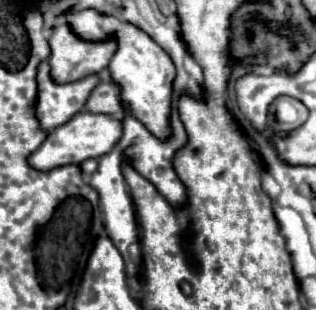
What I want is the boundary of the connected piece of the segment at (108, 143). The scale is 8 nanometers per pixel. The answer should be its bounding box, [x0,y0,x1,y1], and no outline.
[28,111,122,171]

